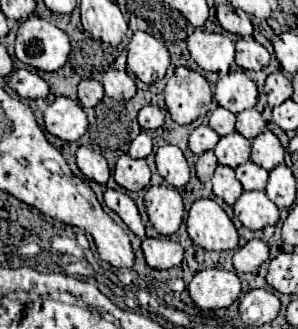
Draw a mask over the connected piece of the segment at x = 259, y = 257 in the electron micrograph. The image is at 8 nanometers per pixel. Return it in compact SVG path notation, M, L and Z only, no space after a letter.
M251 239L233 257L233 267L237 273L251 273L269 257L269 245L263 239Z

